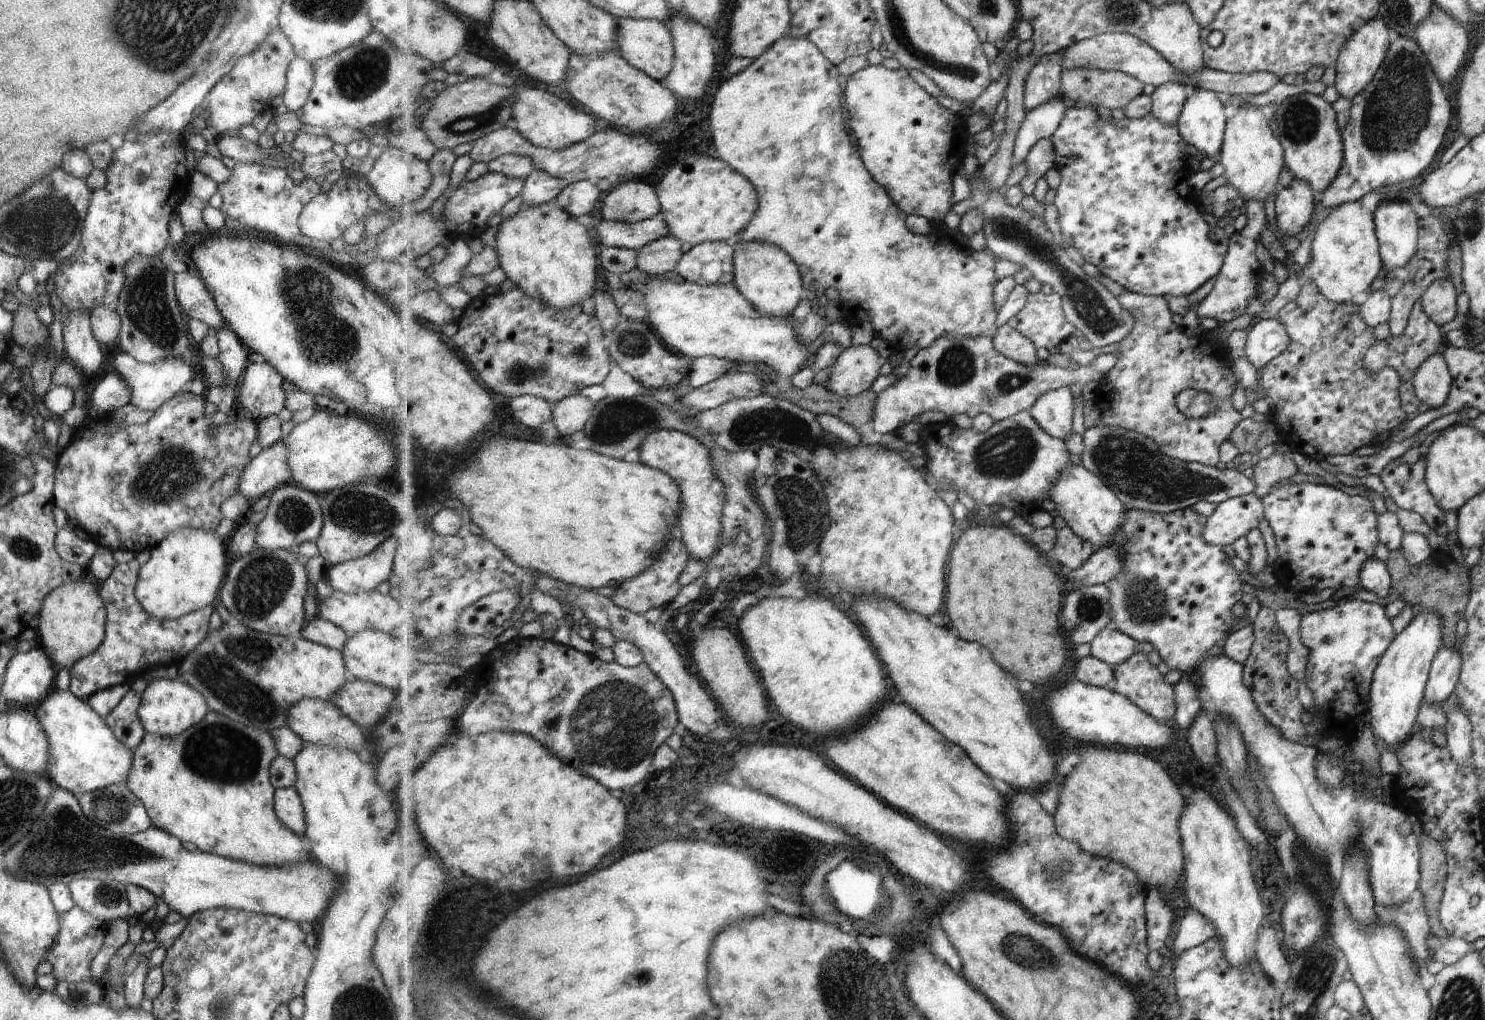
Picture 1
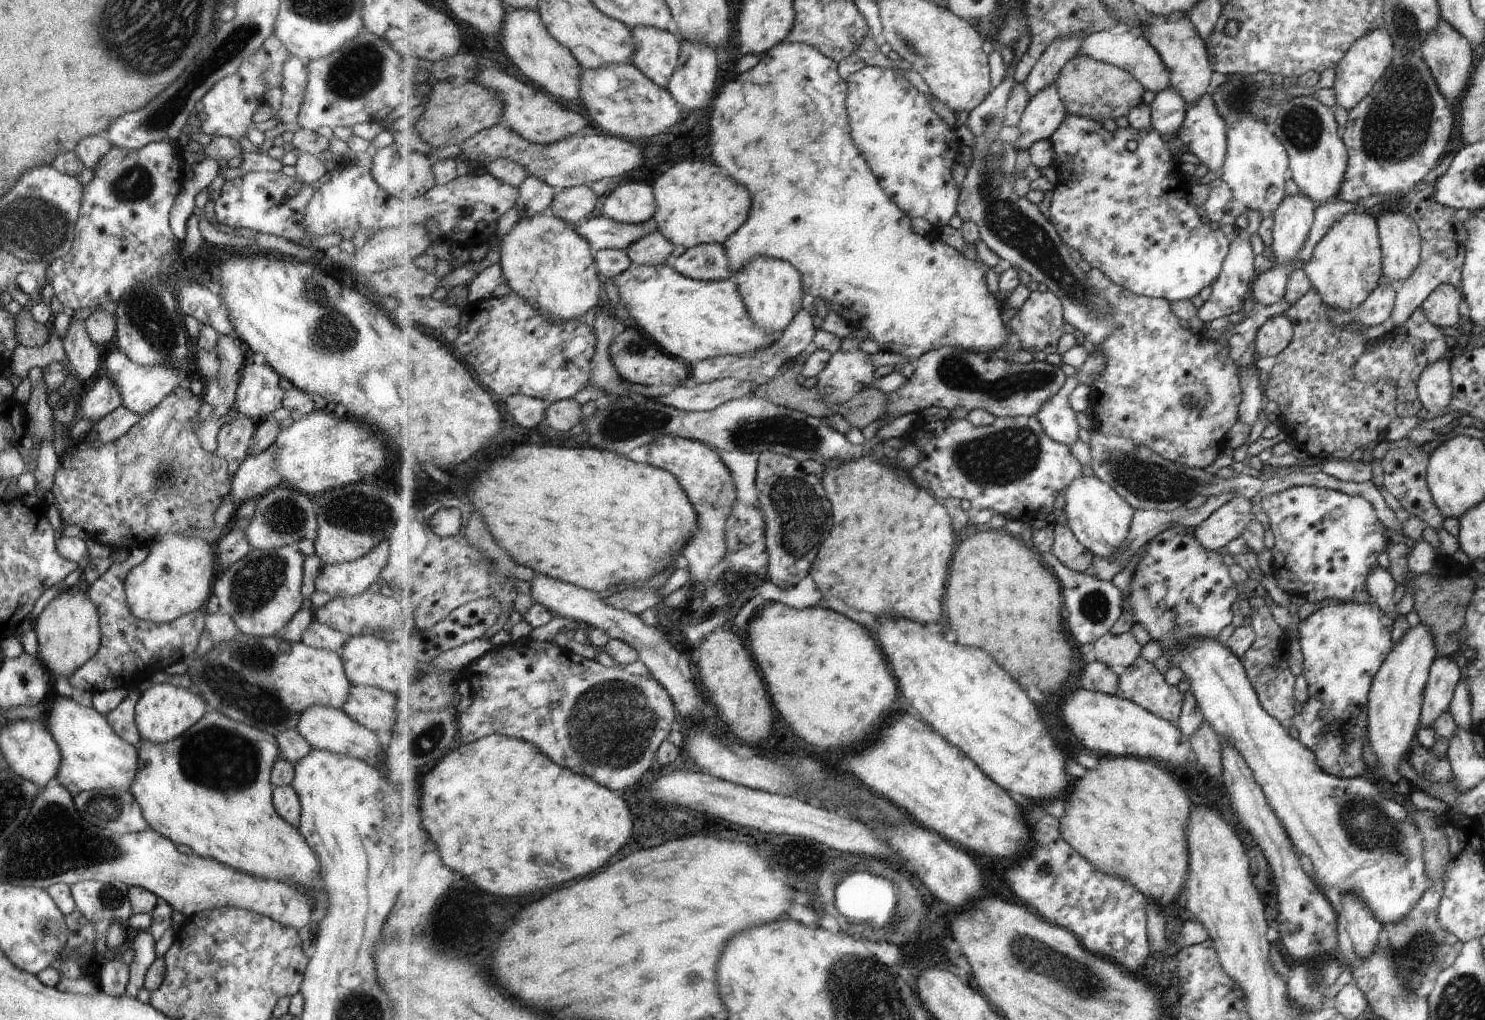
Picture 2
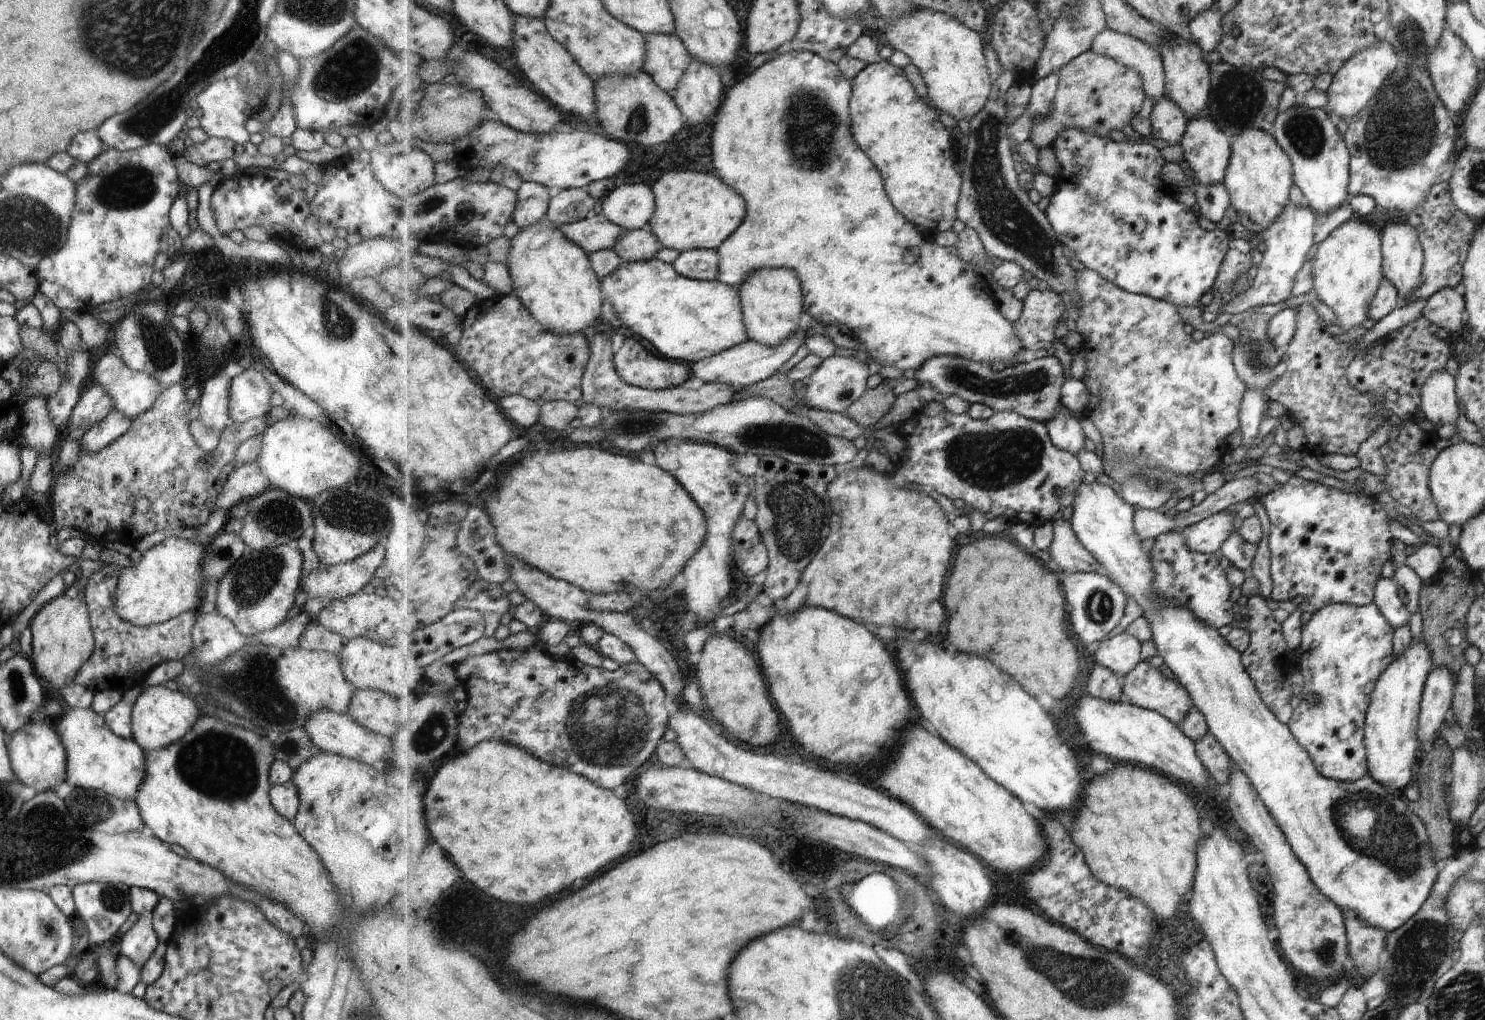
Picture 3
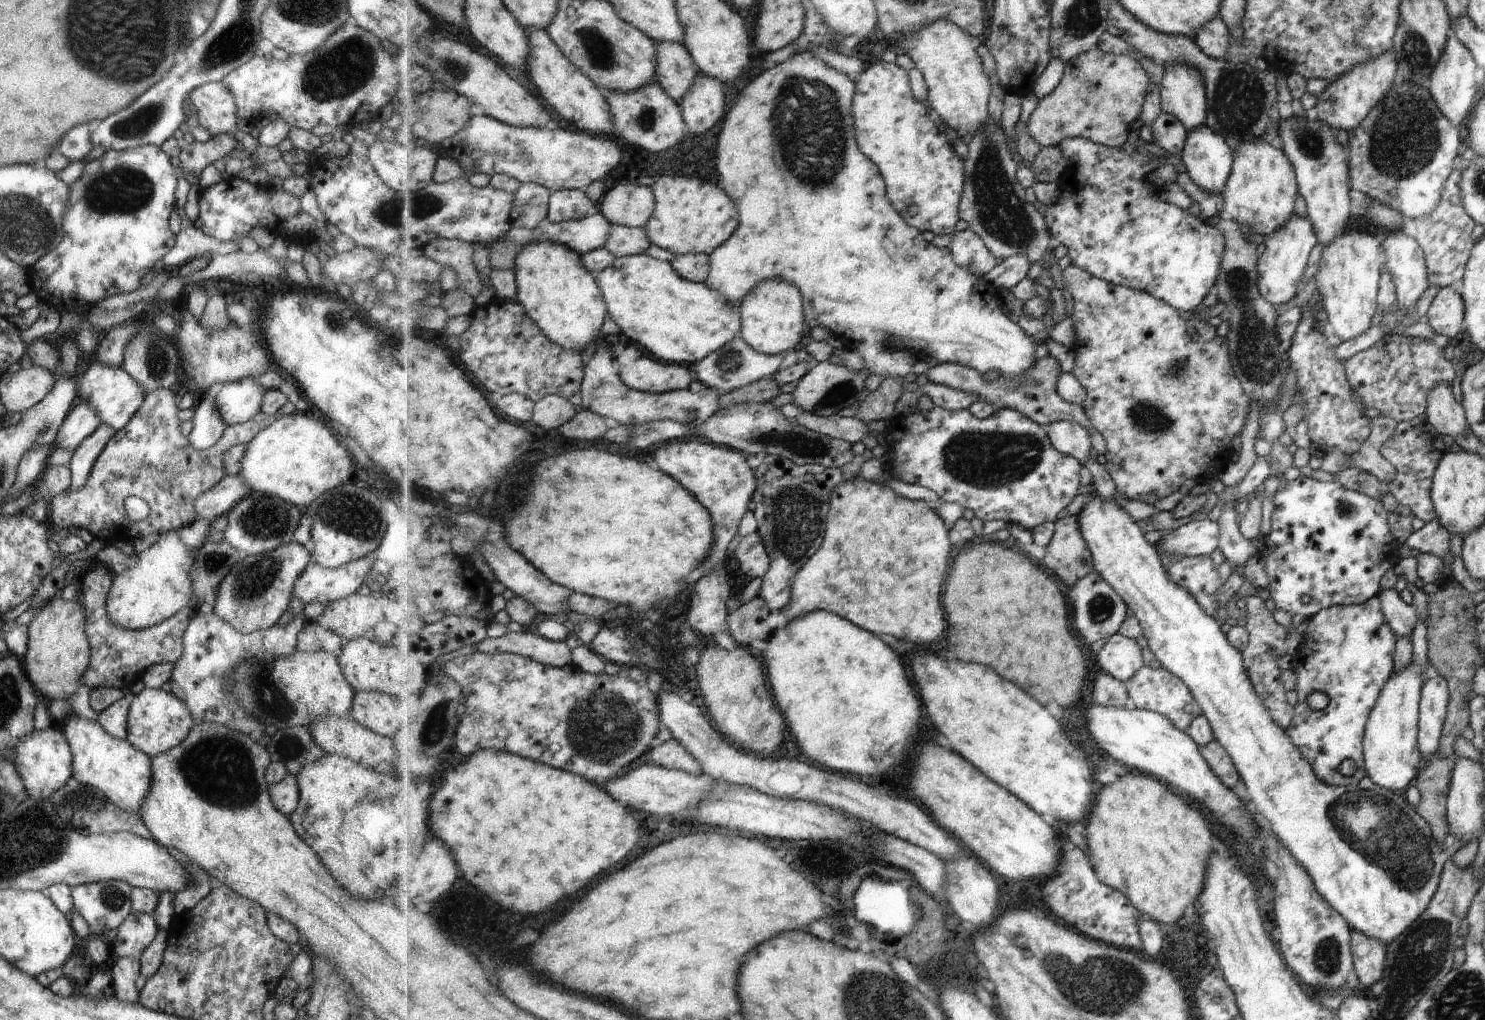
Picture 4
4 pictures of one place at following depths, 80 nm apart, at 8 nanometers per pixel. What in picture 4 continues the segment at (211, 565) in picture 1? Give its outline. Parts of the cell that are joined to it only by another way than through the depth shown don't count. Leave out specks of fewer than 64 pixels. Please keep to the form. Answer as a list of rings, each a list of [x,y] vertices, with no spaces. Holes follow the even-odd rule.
[[[176,531],[162,534],[157,543],[151,545],[144,552],[137,553],[132,562],[113,578],[111,589],[106,598],[106,610],[110,622],[127,629],[142,630],[170,618],[182,607],[192,604],[193,584],[190,571],[193,568],[196,549],[187,547]]]

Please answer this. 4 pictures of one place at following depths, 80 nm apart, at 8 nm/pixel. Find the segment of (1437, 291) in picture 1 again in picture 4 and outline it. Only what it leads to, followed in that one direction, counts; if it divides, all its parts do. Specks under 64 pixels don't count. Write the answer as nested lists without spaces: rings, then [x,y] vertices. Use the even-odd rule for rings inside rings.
[[[1444,287],[1431,302],[1425,314],[1432,330],[1447,338],[1454,338],[1462,331],[1465,322],[1465,304],[1462,297],[1452,287]]]

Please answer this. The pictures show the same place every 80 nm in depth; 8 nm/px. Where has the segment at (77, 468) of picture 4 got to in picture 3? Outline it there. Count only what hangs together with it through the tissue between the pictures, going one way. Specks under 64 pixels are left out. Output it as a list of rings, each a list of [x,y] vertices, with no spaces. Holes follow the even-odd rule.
[[[110,411],[98,424],[91,426],[79,440],[82,453],[101,451],[107,444],[122,436],[132,424],[133,418]]]

